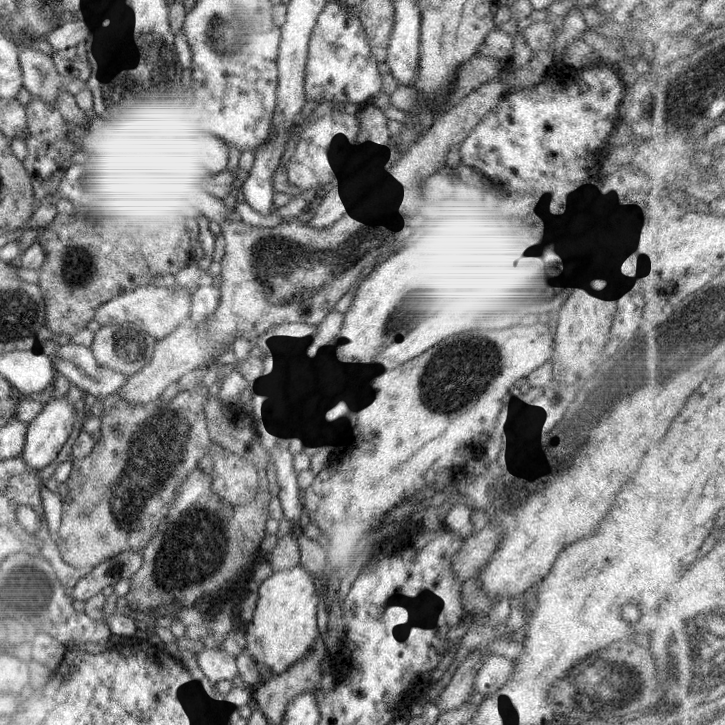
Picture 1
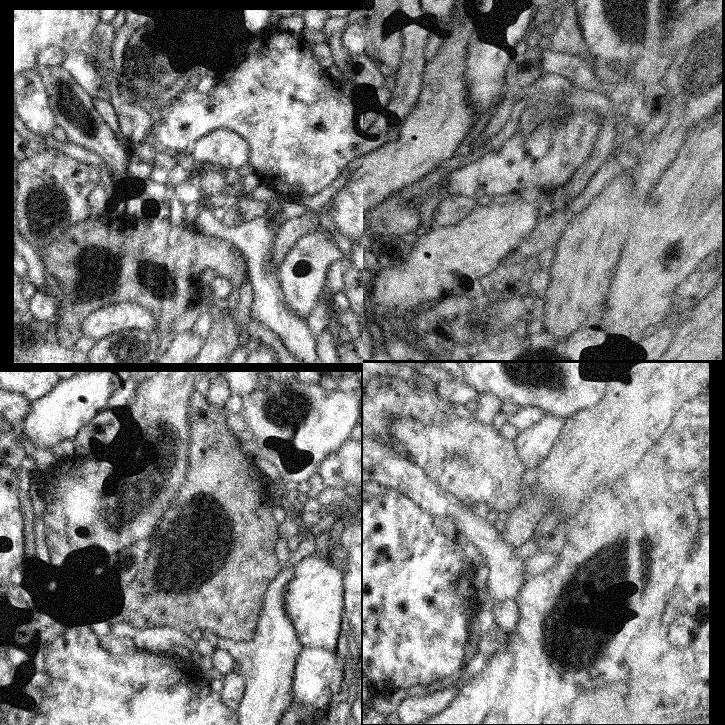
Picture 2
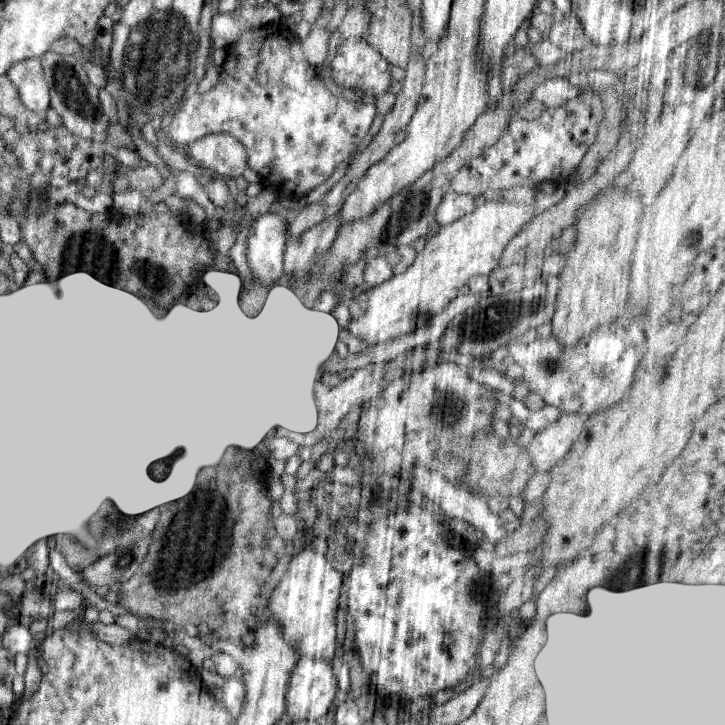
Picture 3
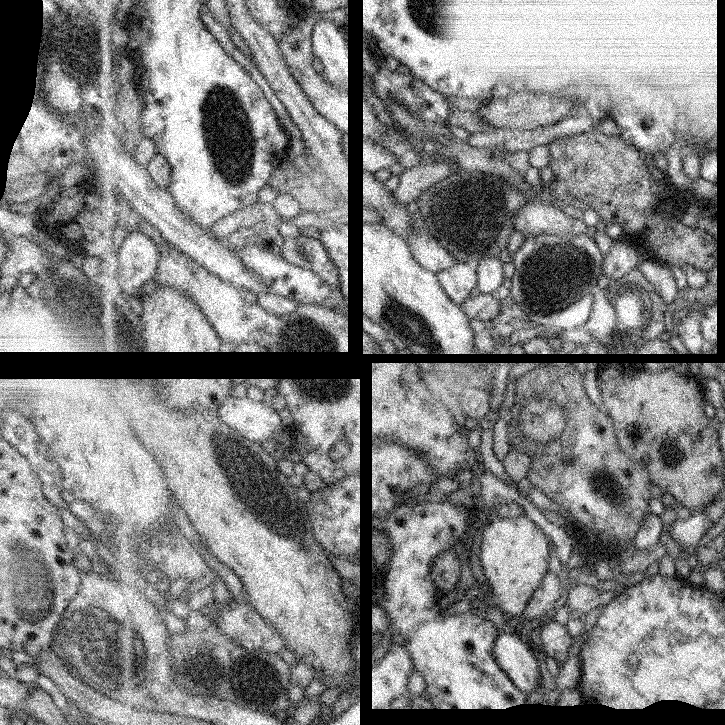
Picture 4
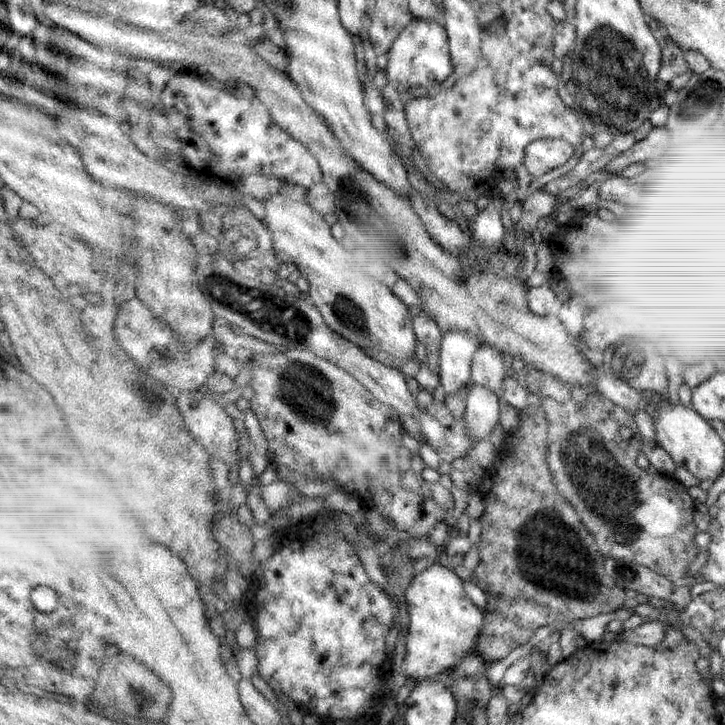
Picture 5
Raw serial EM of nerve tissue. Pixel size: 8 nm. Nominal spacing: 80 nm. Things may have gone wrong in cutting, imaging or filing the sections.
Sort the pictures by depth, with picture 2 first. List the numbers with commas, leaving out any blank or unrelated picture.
2, 3, 5, 1, 4

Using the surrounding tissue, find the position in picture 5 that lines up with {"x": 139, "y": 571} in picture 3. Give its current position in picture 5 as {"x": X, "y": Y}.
{"x": 605, "y": 579}

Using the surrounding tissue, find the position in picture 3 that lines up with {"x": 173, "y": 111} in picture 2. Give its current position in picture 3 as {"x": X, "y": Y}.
{"x": 173, "y": 109}

